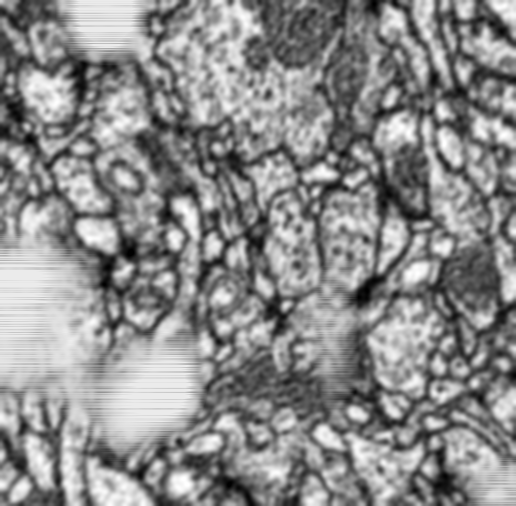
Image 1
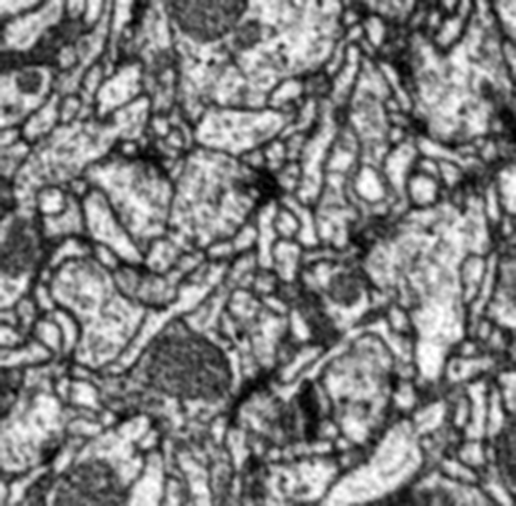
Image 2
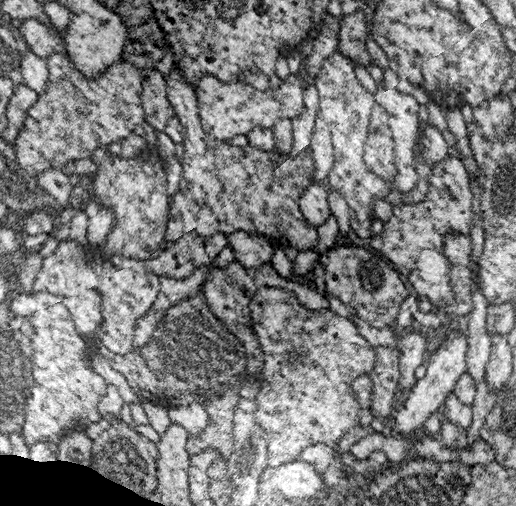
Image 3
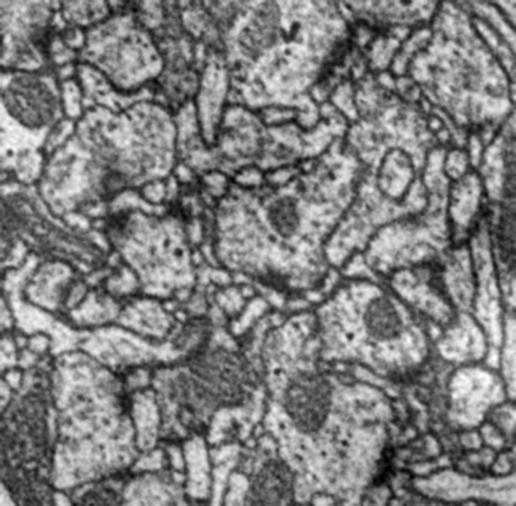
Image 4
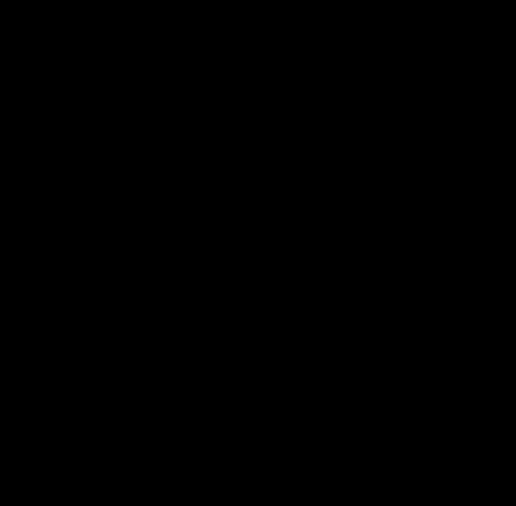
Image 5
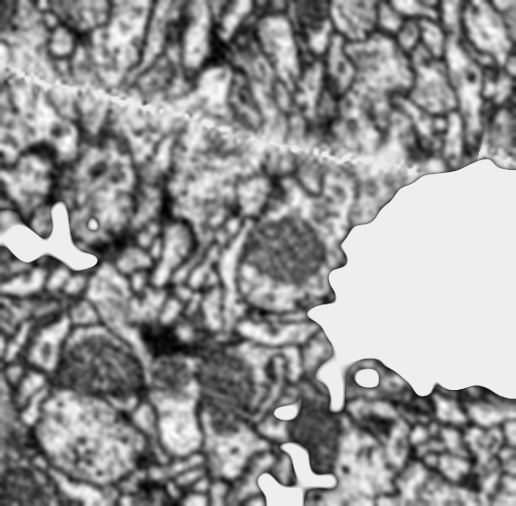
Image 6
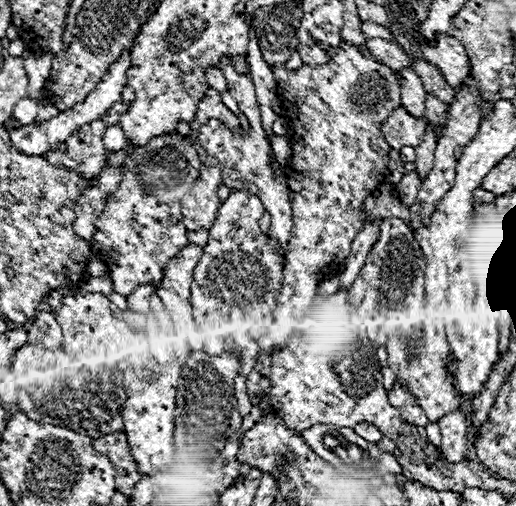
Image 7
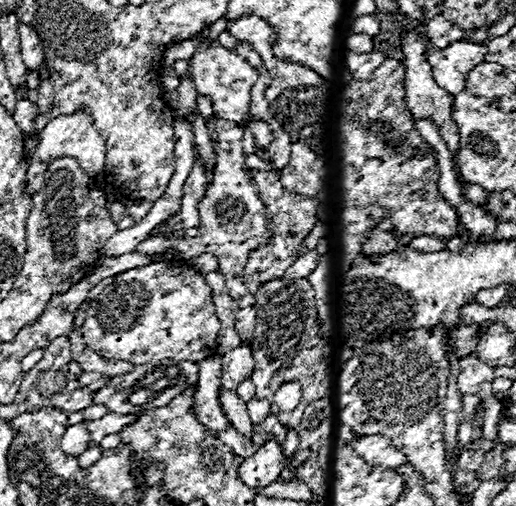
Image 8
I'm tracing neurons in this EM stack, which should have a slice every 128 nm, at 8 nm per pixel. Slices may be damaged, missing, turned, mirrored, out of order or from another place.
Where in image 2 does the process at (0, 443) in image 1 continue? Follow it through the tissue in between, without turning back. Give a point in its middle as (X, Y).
(497, 414)

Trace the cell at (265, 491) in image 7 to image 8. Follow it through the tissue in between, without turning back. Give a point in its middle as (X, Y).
(207, 410)

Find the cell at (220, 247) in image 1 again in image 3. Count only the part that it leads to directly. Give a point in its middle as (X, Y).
(340, 95)

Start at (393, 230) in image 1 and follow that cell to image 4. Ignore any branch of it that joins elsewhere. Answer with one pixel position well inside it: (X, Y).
(124, 283)

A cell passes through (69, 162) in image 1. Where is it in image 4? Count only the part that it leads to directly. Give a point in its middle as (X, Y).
(457, 164)

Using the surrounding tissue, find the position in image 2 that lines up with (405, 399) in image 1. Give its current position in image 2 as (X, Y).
(94, 375)

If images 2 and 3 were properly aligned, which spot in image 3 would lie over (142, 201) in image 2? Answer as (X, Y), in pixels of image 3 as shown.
(148, 188)

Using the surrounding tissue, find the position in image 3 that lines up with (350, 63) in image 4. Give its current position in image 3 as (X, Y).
(309, 27)

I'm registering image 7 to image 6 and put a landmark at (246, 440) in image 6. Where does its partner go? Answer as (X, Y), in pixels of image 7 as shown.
(219, 470)

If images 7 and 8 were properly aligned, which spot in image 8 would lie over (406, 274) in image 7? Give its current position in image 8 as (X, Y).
(45, 215)

